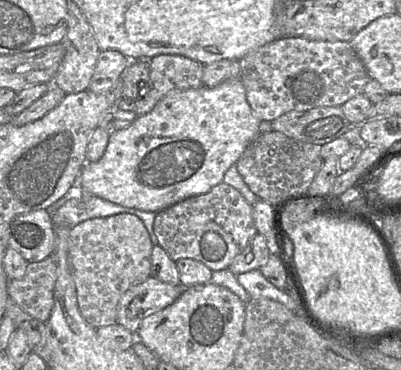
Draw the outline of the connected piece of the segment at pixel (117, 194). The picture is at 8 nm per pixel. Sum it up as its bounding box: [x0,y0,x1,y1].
[79,78,261,212]

